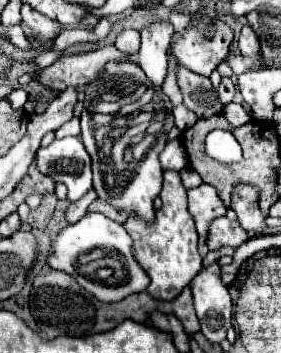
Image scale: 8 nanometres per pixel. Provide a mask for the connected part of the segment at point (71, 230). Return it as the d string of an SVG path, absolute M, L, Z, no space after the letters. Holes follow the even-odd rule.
M98 213L84 215L76 225L68 225L68 227L60 229L52 237L46 263L48 263L50 269L58 269L58 271L64 271L64 273L72 275L82 289L86 289L98 301L104 301L104 303L122 301L128 295L144 291L150 283L146 273L142 273L142 267L134 261L130 235L126 233L126 229L116 221L110 221L102 213L100 215ZM98 247L104 249L104 251L116 251L120 257L116 257L116 259L114 257L104 257L104 259L98 259L98 261L86 261L86 255L92 253ZM98 269L108 269L108 271L98 271Z

